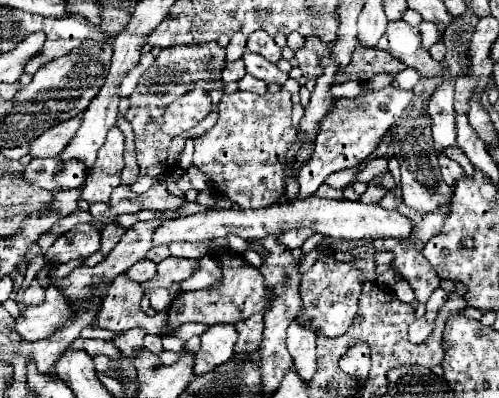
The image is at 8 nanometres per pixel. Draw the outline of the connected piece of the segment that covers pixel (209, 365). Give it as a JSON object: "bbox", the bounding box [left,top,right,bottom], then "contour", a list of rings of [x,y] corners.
{"bbox":[194,324,238,374],"contour":[[[232,324],[210,326],[202,334],[202,344],[200,344],[200,350],[194,358],[194,374],[212,372],[220,364],[228,362],[234,354],[236,338],[238,338],[238,334]]]}

